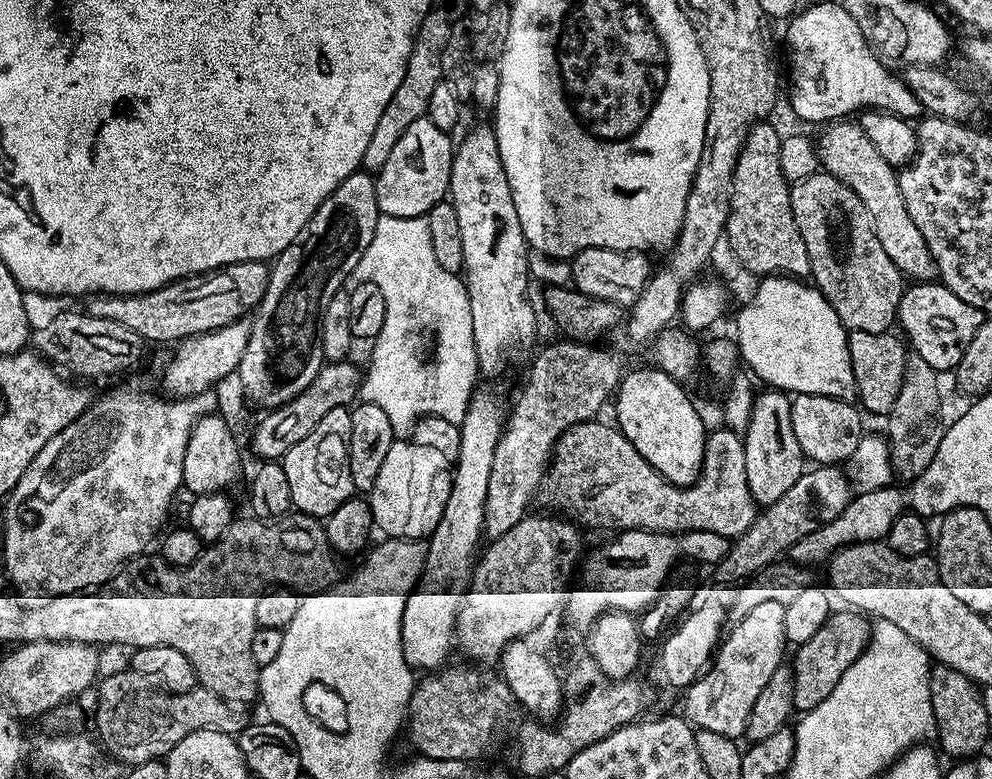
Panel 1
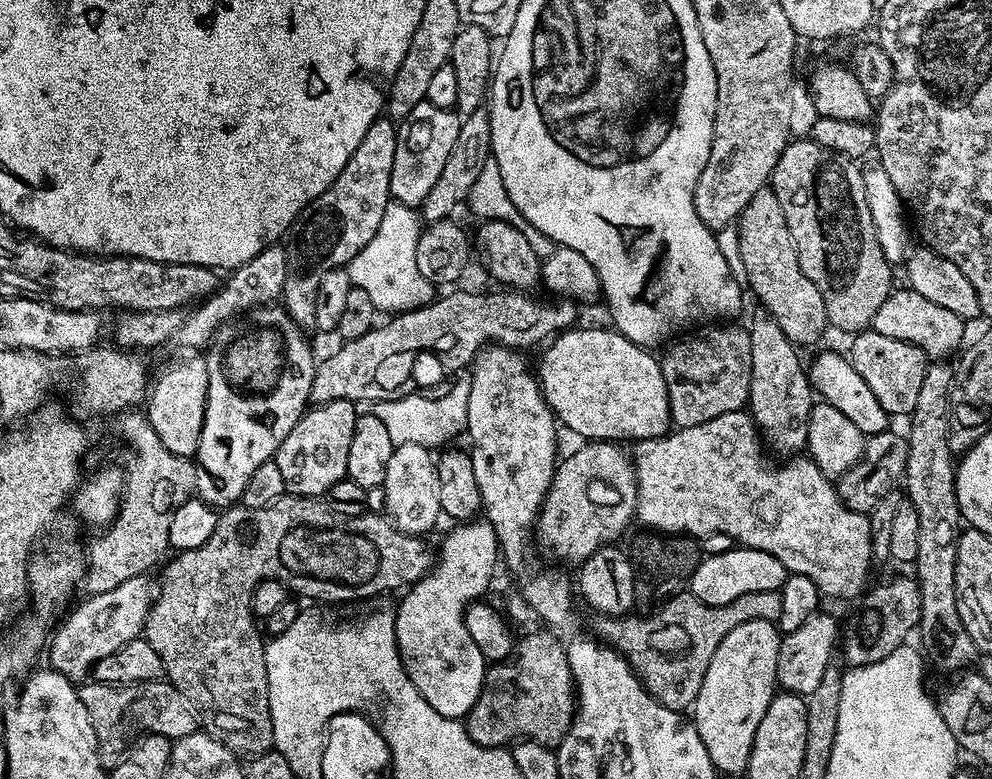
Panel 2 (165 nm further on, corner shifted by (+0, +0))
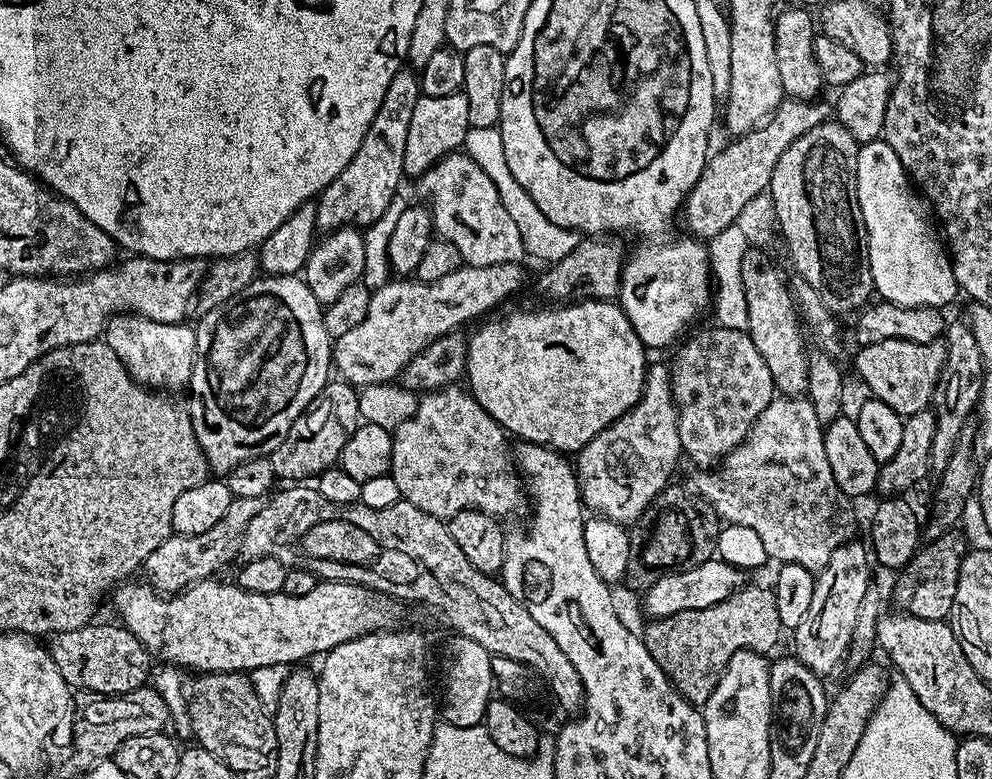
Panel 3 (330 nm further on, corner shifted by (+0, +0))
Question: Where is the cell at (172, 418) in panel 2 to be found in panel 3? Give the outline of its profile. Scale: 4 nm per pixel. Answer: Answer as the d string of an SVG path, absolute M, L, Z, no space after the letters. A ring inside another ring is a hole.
M117 314L108 321L102 339L118 354L132 379L152 390L180 388L192 378L192 363L196 361L196 329L187 323L163 324L141 316Z

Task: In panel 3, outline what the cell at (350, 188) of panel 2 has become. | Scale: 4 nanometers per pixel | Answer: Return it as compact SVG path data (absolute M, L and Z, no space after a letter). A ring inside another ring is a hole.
M402 70L390 78L390 86L386 86L386 94L382 94L382 106L378 106L374 122L370 122L362 146L358 146L358 154L350 158L350 166L346 166L346 170L342 170L342 174L338 174L338 178L334 178L315 201L317 229L367 226L386 214L390 198L405 179L406 134L410 130L414 106L418 106L421 95L420 78L415 71Z

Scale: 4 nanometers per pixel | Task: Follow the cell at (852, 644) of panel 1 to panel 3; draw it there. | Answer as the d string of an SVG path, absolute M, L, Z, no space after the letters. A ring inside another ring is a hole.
M953 530L925 543L920 551L914 554L911 562L899 569L896 589L892 596L899 611L927 620L943 620L951 613L956 602L958 574L966 551L964 540L958 533L959 531Z

